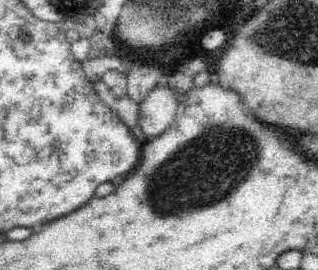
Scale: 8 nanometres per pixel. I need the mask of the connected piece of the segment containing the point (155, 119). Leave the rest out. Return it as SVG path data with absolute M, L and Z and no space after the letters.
M168 85L157 86L140 104L137 125L149 139L158 137L173 123L178 106L176 94Z

